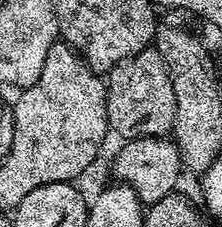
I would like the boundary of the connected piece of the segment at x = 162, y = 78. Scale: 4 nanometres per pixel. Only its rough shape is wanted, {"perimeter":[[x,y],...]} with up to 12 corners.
{"perimeter":[[160,52],[110,69],[106,120],[119,139],[165,138],[176,92]]}

